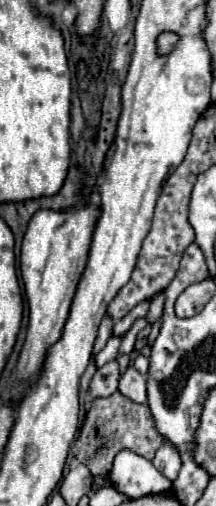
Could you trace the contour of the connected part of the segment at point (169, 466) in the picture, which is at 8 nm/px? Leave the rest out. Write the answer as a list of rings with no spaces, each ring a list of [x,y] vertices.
[[[164,441],[164,445],[156,451],[156,457],[154,457],[154,467],[164,475],[168,477],[170,481],[176,479],[176,469],[178,469],[178,461],[180,461],[180,455],[176,453],[176,449]]]

